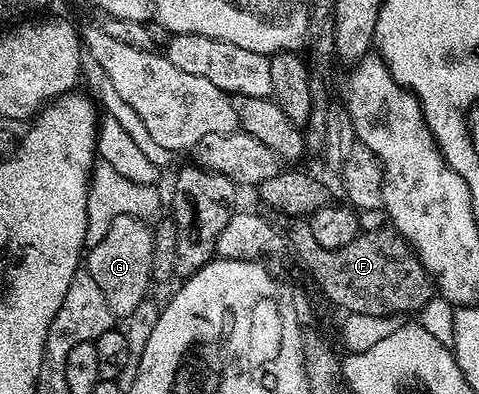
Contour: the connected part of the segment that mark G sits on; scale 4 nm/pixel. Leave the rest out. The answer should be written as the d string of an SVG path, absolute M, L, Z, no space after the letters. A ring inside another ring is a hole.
M119 217L110 223L110 231L102 235L102 243L91 246L86 253L86 272L106 299L113 318L127 319L148 296L152 279L151 253L153 230L138 217Z

